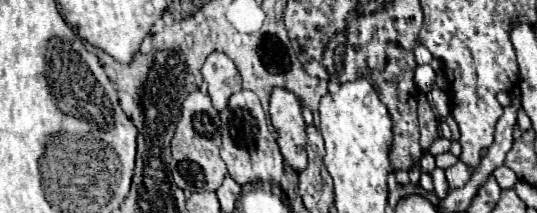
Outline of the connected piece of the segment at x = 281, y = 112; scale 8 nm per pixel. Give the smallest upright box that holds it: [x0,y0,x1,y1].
[270,88,306,170]

